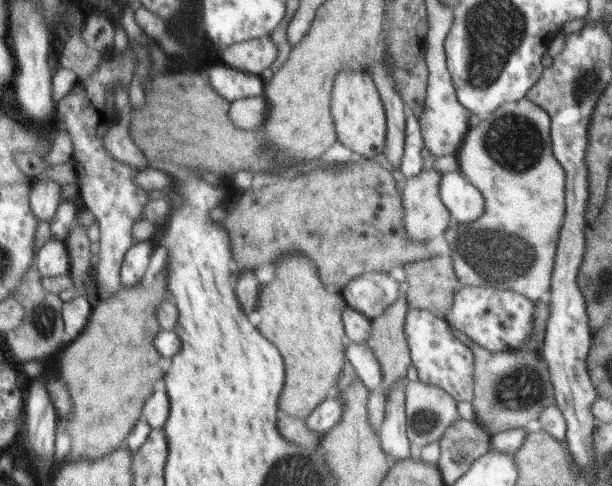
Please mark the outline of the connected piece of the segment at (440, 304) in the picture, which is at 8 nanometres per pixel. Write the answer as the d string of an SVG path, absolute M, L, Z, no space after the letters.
M430 257L408 263L405 268L409 284L406 296L410 309L428 309L446 316L456 298L456 273L451 257Z

